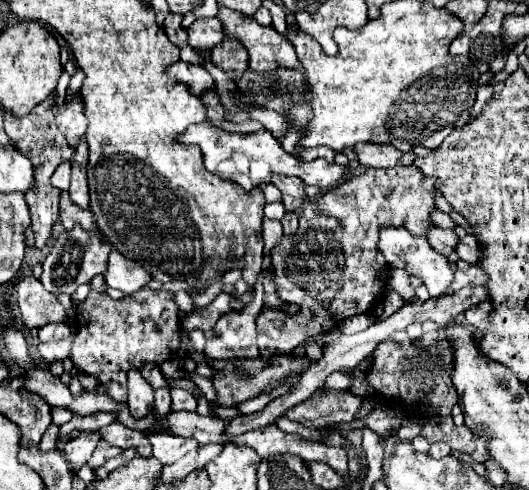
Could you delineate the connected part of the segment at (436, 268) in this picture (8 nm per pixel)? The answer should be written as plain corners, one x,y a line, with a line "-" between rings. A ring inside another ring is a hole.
382,228
378,248
392,268
402,268
412,276
420,276
420,280
426,284
430,297
442,296
454,278
454,270
450,268
446,256
438,254
428,244
428,240
424,240
424,236
414,236
406,228

